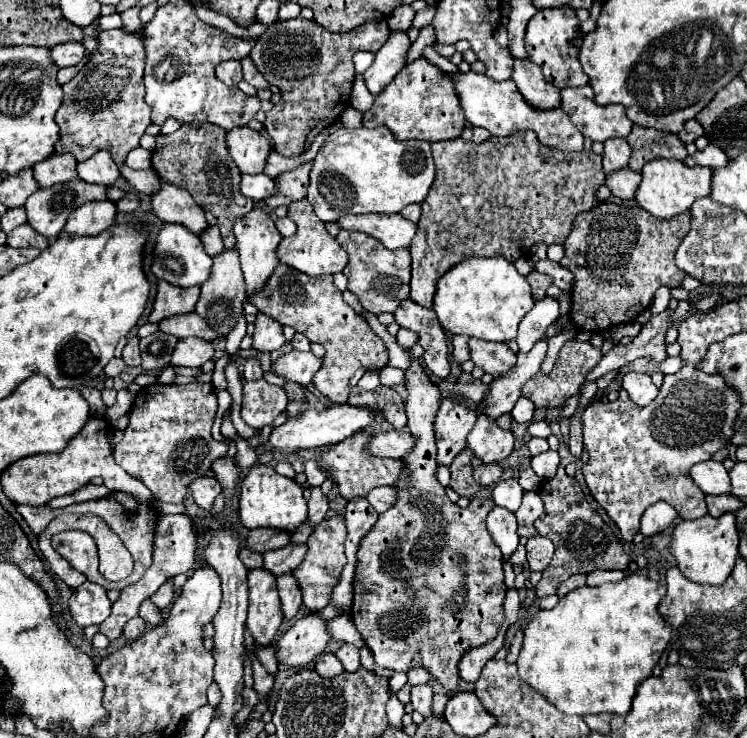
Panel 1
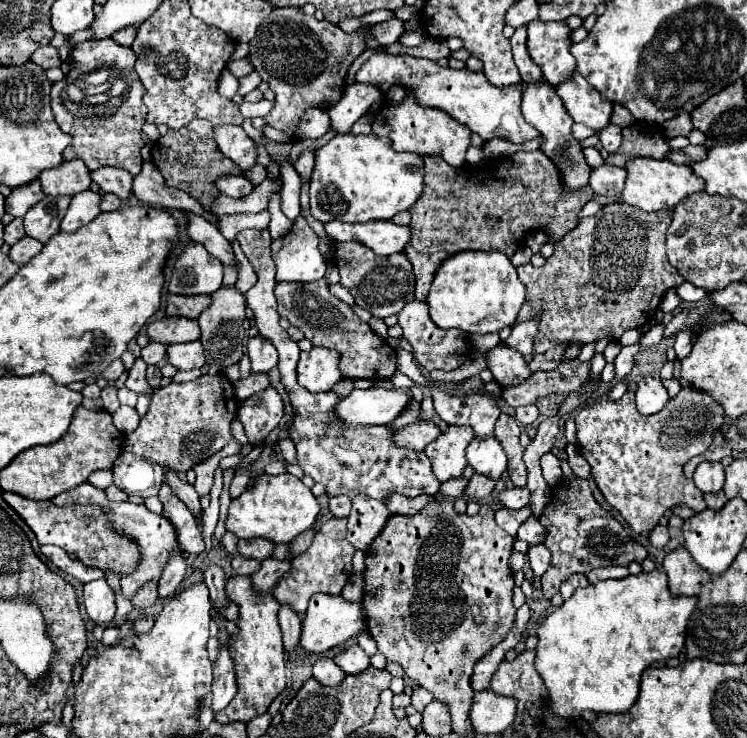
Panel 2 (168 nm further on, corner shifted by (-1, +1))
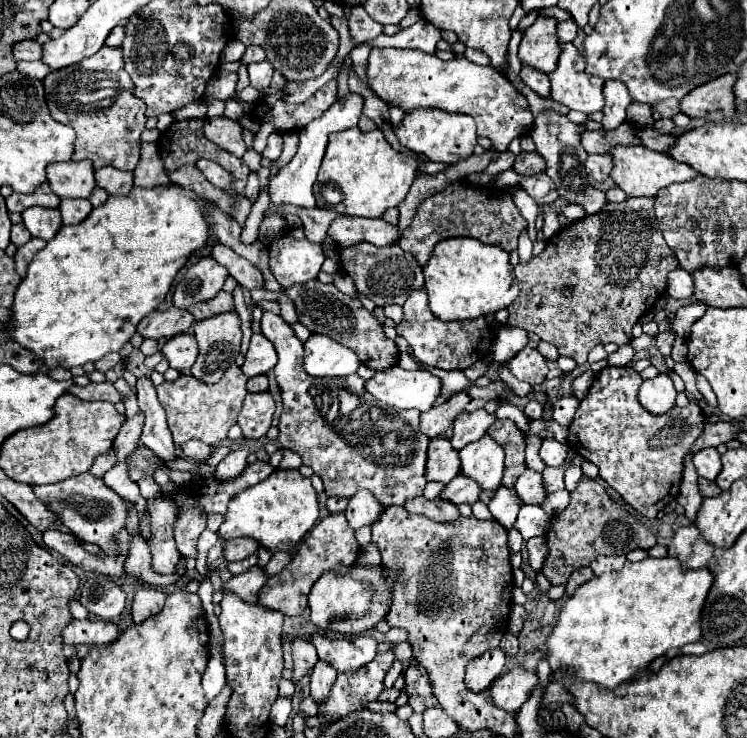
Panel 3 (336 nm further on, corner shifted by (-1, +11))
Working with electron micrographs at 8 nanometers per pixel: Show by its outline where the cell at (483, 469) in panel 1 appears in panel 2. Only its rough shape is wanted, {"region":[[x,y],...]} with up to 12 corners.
{"region":[[472,475],[464,493],[470,499],[484,499],[494,483],[484,475]]}

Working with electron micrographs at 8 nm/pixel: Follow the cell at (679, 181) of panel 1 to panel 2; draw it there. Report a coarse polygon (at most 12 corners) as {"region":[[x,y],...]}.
{"region":[[634,157],[622,201],[670,209],[704,189],[688,165]]}

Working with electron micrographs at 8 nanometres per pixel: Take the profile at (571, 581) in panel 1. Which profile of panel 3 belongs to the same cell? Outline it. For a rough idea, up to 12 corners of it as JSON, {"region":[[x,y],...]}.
{"region":[[588,567],[574,571],[566,583],[566,595],[594,577]]}

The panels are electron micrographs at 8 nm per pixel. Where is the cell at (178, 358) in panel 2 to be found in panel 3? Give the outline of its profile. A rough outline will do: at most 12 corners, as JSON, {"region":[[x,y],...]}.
{"region":[[190,333],[166,341],[162,353],[170,367],[188,371],[198,357]]}

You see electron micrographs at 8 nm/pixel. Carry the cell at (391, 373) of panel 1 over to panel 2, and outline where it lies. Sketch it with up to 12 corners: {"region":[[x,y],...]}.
{"region":[[448,427],[424,453],[440,483],[466,469],[474,435]]}

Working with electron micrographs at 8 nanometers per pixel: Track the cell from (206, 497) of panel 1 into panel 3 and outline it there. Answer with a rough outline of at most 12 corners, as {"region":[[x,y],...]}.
{"region":[[188,441],[182,451],[188,459],[206,463],[214,447]]}

